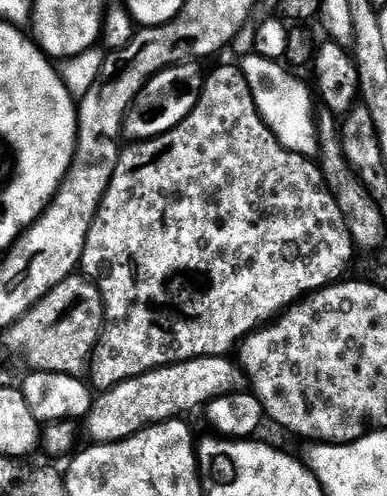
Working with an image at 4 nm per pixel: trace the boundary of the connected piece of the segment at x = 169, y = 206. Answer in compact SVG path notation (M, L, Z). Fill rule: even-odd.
M235 64L220 65L213 73L209 72L205 76L204 89L200 93L198 103L190 111L190 115L182 119L182 123L178 123L162 135L136 139L131 144L129 149L127 146L120 150L118 167L114 167L114 179L110 179L102 203L90 223L90 231L86 235L86 247L82 251L82 259L78 266L79 272L98 286L104 300L104 331L100 335L100 342L96 345L96 352L92 354L90 370L90 385L93 390L109 389L151 369L160 369L163 365L177 365L199 357L229 356L249 334L269 324L285 310L303 301L305 297L339 282L347 274L344 272L352 261L354 242L346 219L324 181L324 172L313 158L290 151L270 131L270 127L256 110L250 83L246 83L243 71ZM220 181L224 181L226 187L234 185L242 189L234 189L236 193L240 191L238 195L230 195L226 193L226 189L224 195L222 193L216 195L216 185ZM312 221L314 221L312 239L302 239L302 231L298 231L298 225L312 225Z

